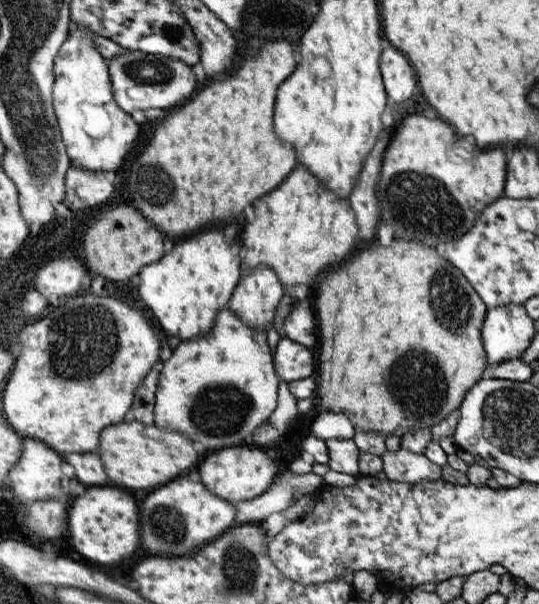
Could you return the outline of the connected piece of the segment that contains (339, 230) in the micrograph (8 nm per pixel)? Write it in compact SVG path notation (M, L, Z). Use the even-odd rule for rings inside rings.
M295 165L279 187L253 201L253 221L245 227L241 233L245 247L245 255L240 259L241 271L268 265L288 293L298 283L313 286L317 273L320 275L321 269L327 269L331 259L333 265L345 259L357 241L355 217L347 198L329 191L303 165Z

